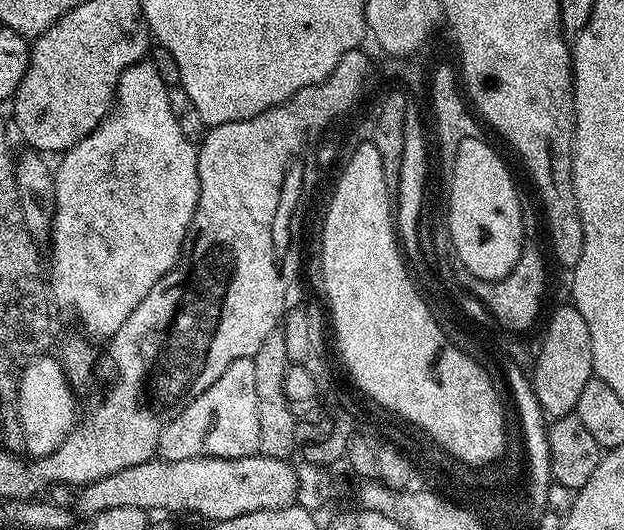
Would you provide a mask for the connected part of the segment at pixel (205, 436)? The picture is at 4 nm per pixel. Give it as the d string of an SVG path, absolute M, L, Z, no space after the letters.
M238 358L238 362L230 362L230 366L226 366L226 370L208 387L205 392L198 394L198 398L194 398L194 402L190 402L190 406L186 406L186 410L182 410L182 414L178 414L166 427L160 435L159 455L166 460L181 460L182 458L194 458L195 456L217 456L218 458L242 458L243 456L251 456L260 447L260 439L258 438L258 394L254 391L254 362L252 358Z

